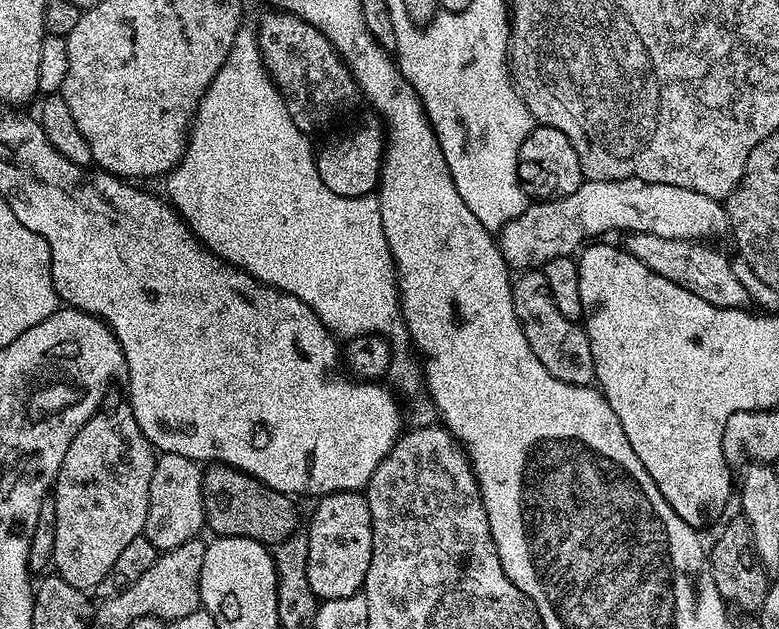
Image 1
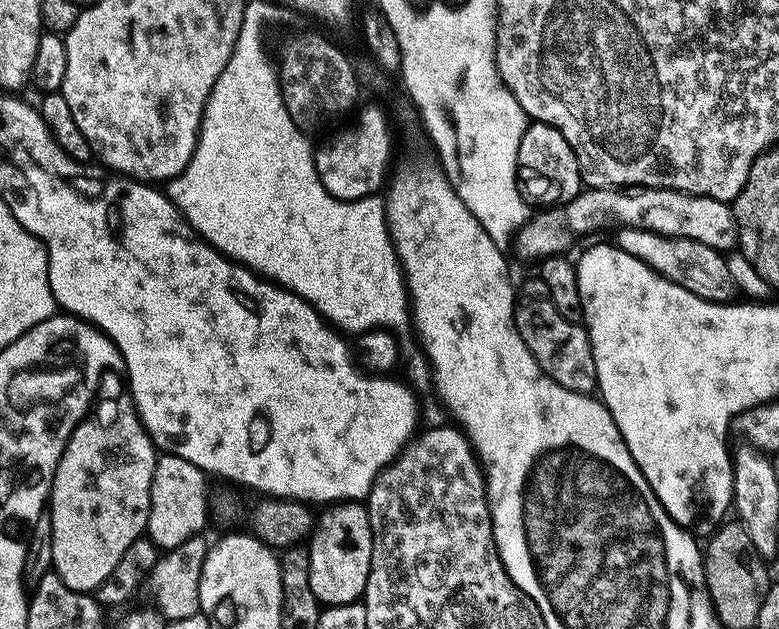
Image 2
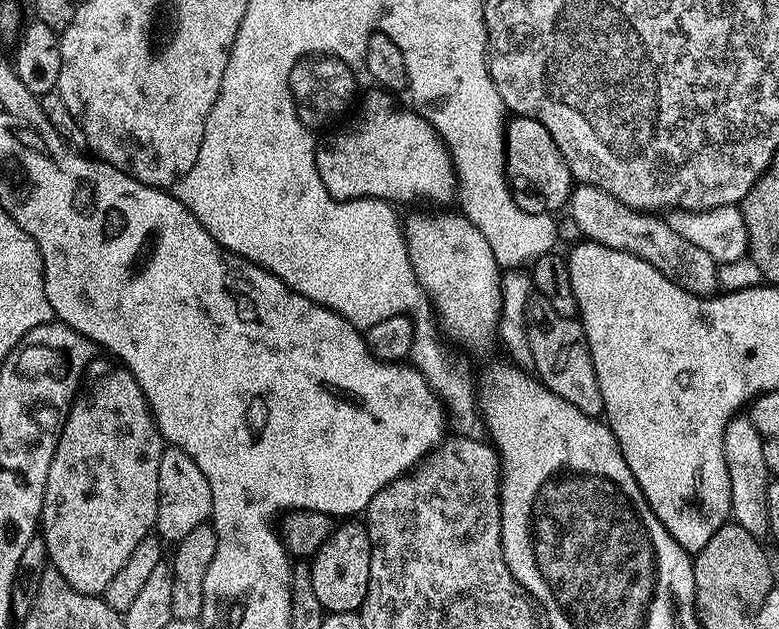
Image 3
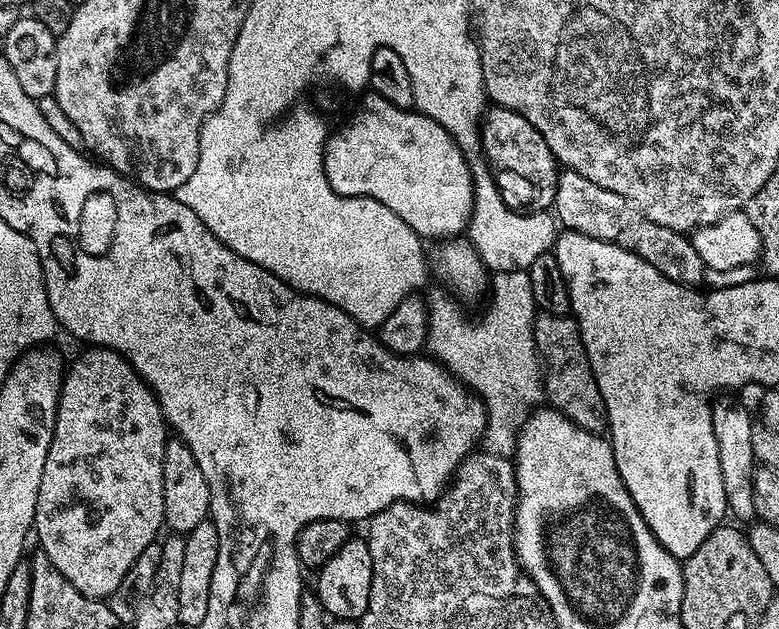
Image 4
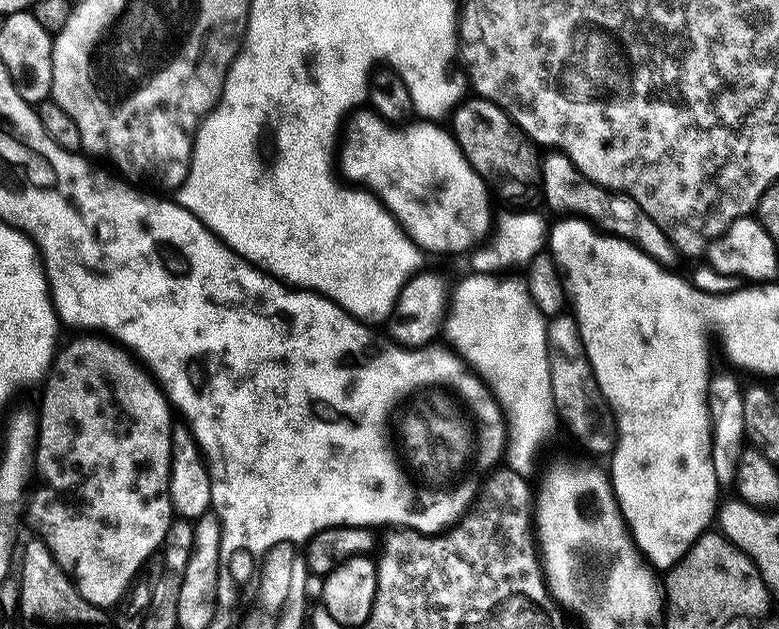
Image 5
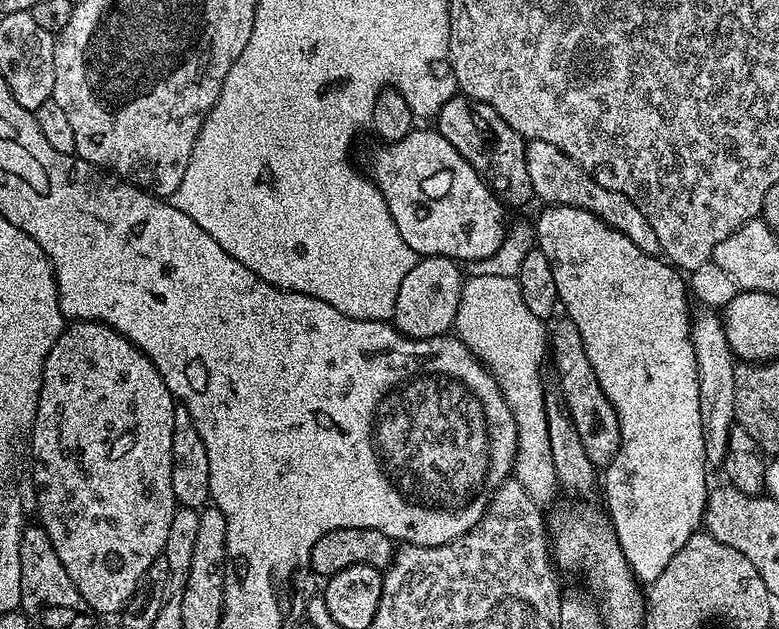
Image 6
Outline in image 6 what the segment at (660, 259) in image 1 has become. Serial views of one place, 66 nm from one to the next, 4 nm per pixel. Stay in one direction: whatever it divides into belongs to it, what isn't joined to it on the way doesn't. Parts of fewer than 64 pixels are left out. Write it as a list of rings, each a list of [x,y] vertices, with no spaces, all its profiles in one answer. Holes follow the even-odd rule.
[[[528,140],[526,144],[526,168],[530,170],[530,182],[535,199],[545,200],[543,203],[548,206],[559,206],[561,208],[577,208],[587,210],[594,214],[599,220],[605,220],[614,230],[618,230],[638,250],[642,250],[648,256],[659,257],[662,249],[660,242],[654,234],[654,226],[646,222],[646,214],[634,206],[630,198],[618,194],[614,190],[606,190],[597,180],[594,180],[574,158],[570,158],[558,146],[541,140]]]

